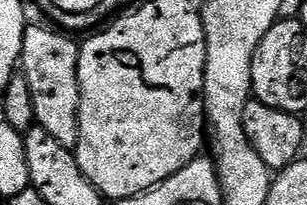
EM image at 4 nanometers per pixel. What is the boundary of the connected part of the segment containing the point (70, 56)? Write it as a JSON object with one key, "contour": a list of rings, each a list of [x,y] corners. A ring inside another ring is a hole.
{"contour":[[[27,26],[23,33],[23,56],[21,58],[22,68],[25,70],[25,76],[29,83],[29,91],[33,95],[33,107],[35,108],[35,119],[38,128],[49,131],[53,139],[57,139],[66,149],[74,150],[75,144],[79,141],[79,46],[80,42],[74,36],[68,35],[63,31],[56,31],[54,28],[46,30],[44,27]]]}

